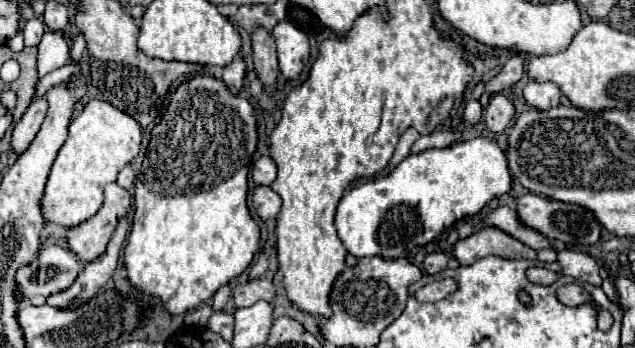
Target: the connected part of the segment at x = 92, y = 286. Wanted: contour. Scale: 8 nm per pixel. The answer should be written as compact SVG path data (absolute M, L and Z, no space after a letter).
M122 217L118 221L118 227L116 227L110 243L108 243L106 253L100 259L88 263L80 271L78 279L74 281L74 285L70 289L66 289L62 293L56 293L56 295L50 295L46 299L46 303L50 307L64 307L64 309L76 309L76 307L88 303L110 281L110 277L116 269L116 263L118 263L120 249L126 243L128 231L130 231L130 219Z

